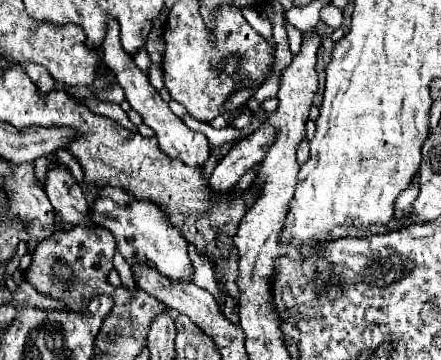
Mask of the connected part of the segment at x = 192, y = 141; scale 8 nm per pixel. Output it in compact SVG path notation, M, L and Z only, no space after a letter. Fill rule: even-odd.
M110 22L110 32L106 34L106 42L102 44L102 52L104 52L104 62L106 66L114 72L116 76L116 82L124 88L124 94L126 94L126 100L130 102L132 110L136 110L144 124L150 126L158 138L158 144L160 144L160 150L174 158L174 160L180 160L184 164L192 164L192 166L204 166L210 158L210 144L208 144L208 138L202 134L202 132L194 132L190 130L170 108L168 104L162 100L160 92L150 86L148 82L148 76L134 64L134 60L124 54L122 50L122 44L120 44L120 38L118 38L120 30L118 30L118 24L116 22Z

